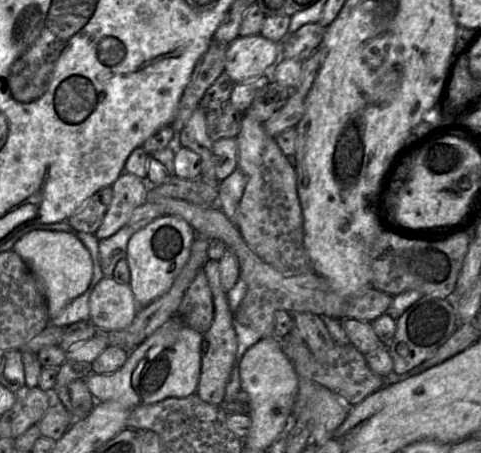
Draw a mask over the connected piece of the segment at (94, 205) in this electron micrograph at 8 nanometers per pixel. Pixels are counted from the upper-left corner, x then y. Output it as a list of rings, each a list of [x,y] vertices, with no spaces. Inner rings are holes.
[[[112,186],[97,191],[66,221],[76,231],[94,234],[104,219],[112,197]]]

